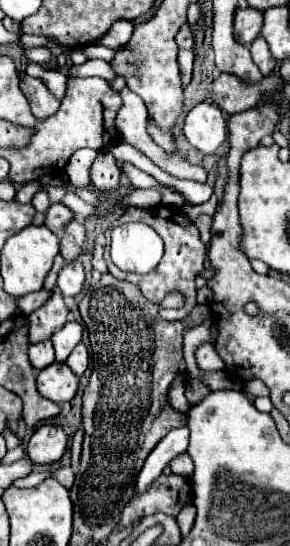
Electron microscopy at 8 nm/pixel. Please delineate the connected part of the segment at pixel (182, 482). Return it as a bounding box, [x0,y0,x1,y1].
[120,475,190,527]

